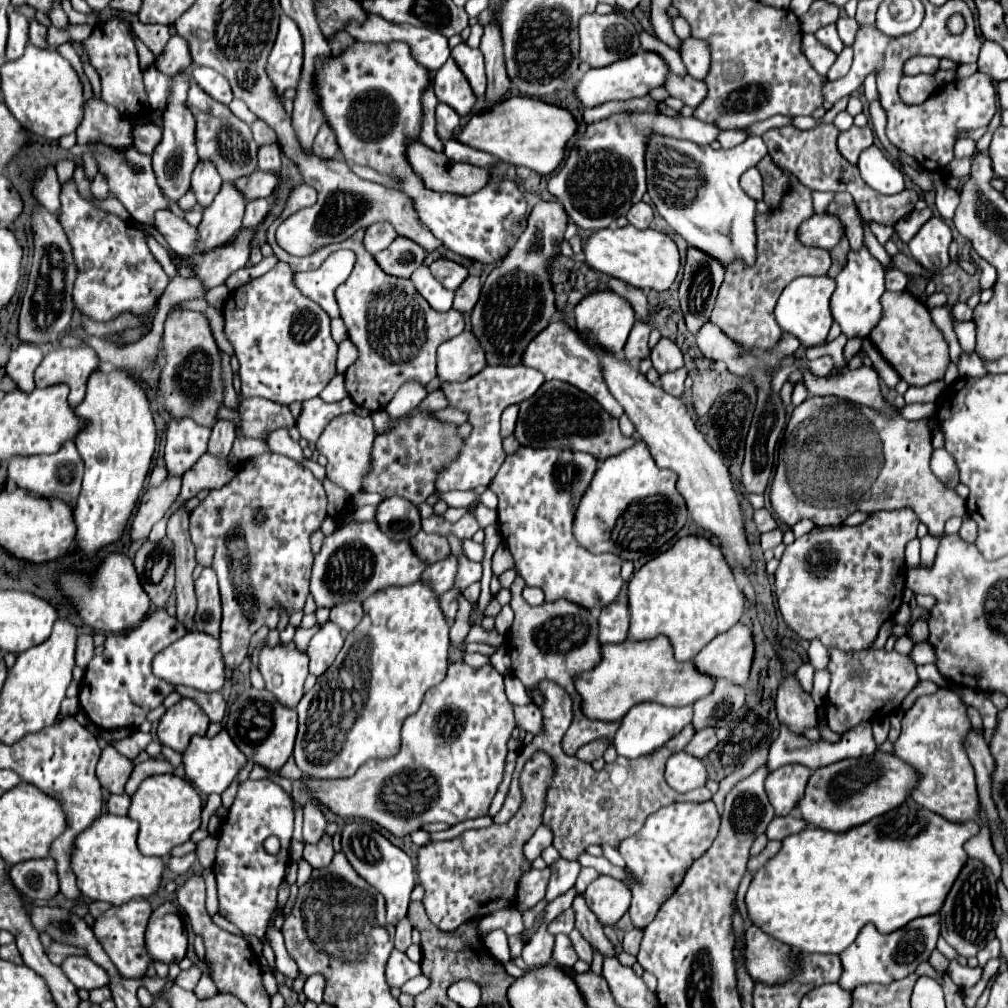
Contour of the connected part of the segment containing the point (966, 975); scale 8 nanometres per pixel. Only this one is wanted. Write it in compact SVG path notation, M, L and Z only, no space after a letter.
M956 960L950 962L950 968L948 968L948 974L952 978L952 982L962 988L962 990L968 990L972 988L980 978L982 978L982 966L976 966L976 968L968 968L968 966L960 966Z

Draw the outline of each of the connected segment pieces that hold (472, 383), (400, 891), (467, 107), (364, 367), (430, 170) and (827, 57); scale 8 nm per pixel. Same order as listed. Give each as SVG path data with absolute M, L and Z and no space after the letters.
M486 366L476 376L468 378L466 382L442 382L440 390L444 392L450 408L458 408L468 414L468 424L472 424L470 436L464 440L460 454L456 460L446 464L438 478L436 490L450 492L450 490L474 490L476 486L490 484L494 474L500 470L506 452L502 448L500 436L500 414L508 404L520 404L522 400L530 398L538 386L544 382L538 370L528 366Z
M350 822L342 830L342 854L348 858L352 868L362 876L370 886L374 886L386 900L386 922L398 924L406 918L410 894L416 884L412 860L394 844L390 844L380 832L374 830L370 822Z
M448 58L448 62L436 72L434 94L436 94L438 102L454 108L460 118L468 116L476 102L476 96L470 90L470 84L466 82L466 78L458 70L458 66L454 66L452 58Z
M306 184L296 186L282 214L268 228L268 244L272 246L276 258L282 262L288 262L294 272L316 270L322 264L322 260L326 260L338 248L348 248L356 254L356 264L354 264L352 274L336 290L340 318L344 320L348 328L348 338L358 348L358 360L346 370L346 390L350 398L354 400L354 404L360 404L362 408L370 412L384 410L394 398L396 390L406 380L414 378L414 374L420 384L428 384L432 378L436 378L436 348L464 330L464 314L454 308L448 312L436 312L414 290L410 280L390 278L388 274L382 274L374 258L366 254L366 250L362 250L364 230L354 232L344 242L322 246L318 252L302 256L302 258L286 254L276 242L276 236L274 236L276 228L284 222L284 218L294 214L298 208L312 206L314 202L316 202L316 190L312 186L306 186Z
M410 142L408 160L414 172L424 180L430 190L452 192L470 196L482 190L490 182L490 172L480 166L454 162L444 154L438 154L422 142Z
M814 34L802 36L802 52L806 54L810 66L818 70L818 74L828 74L830 66L836 60L836 54L830 48L826 48Z

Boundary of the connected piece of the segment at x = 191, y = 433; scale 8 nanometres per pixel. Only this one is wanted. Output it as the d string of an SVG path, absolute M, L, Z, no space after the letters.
M170 420L164 454L168 474L184 476L184 472L188 472L206 452L210 432L210 428L198 426L194 420Z

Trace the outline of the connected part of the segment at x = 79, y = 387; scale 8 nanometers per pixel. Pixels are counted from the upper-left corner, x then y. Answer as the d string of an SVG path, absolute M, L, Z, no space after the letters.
M90 346L58 348L50 352L36 370L36 388L48 388L54 384L70 386L68 402L76 408L86 394L86 382L90 372L98 366L98 356Z

